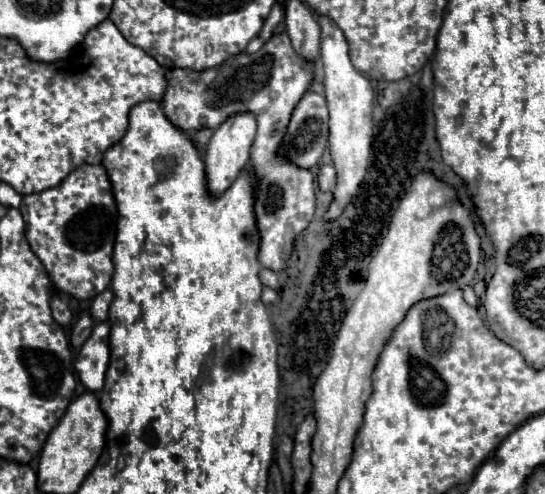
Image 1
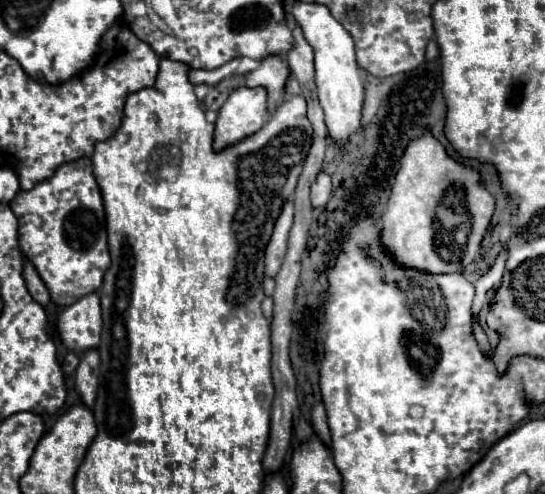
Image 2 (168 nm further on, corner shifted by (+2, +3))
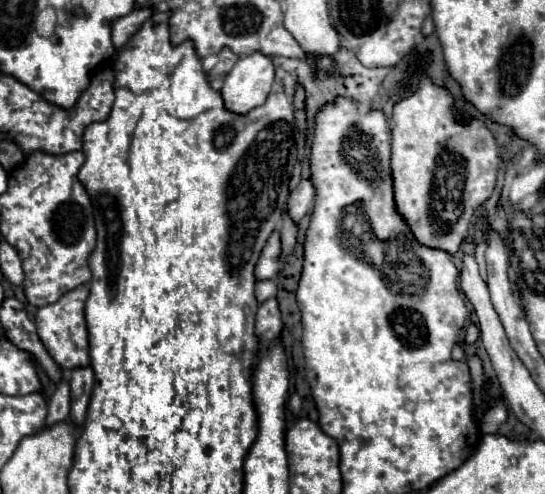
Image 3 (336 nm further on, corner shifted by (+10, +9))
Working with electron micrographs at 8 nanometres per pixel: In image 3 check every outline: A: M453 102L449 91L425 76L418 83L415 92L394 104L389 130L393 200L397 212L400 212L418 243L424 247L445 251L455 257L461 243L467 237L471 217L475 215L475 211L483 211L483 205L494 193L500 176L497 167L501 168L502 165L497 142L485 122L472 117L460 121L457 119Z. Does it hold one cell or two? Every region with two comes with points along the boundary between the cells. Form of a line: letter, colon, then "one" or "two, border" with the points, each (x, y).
A: one

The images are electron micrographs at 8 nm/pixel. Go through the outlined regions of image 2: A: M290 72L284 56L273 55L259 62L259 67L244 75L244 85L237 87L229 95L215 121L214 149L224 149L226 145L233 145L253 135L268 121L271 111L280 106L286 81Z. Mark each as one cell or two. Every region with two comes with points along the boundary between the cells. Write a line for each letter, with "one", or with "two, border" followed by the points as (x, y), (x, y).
A: two, border (244, 85), (262, 85), (267, 90), (267, 106), (270, 111)

